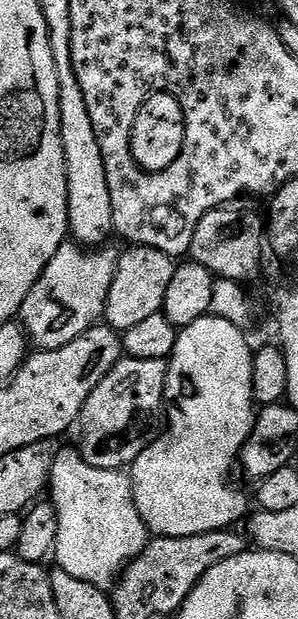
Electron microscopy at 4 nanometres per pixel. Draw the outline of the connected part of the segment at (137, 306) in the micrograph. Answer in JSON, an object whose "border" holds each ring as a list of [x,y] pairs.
{"border":[[[132,246],[120,255],[114,280],[110,284],[110,296],[106,300],[103,321],[117,332],[135,328],[141,320],[161,313],[166,300],[166,288],[174,276],[177,263],[168,254],[149,246]]]}

